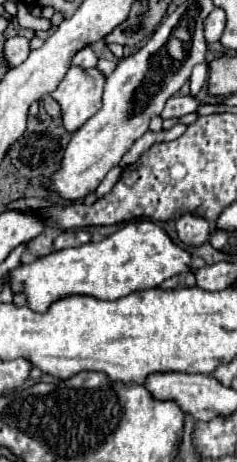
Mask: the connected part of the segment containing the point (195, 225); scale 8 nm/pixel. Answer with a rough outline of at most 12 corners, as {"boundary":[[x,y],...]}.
{"boundary":[[182,215],[176,231],[182,243],[200,247],[210,239],[212,225]]}

